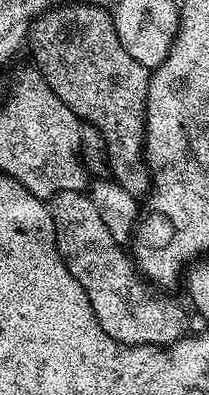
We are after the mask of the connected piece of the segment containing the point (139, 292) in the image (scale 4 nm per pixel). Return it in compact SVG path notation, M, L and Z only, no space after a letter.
M72 190L59 192L54 198L48 199L47 205L51 212L51 220L55 224L57 233L57 247L67 264L67 272L79 280L79 288L87 292L87 300L91 300L91 308L95 312L95 320L99 320L99 328L111 336L111 340L121 342L125 346L159 346L167 347L172 342L186 337L185 310L173 298L168 298L168 293L157 292L152 298L145 291L146 283L142 275L135 272L135 263L127 253L126 247L107 232L107 224L99 216L99 208L95 208L92 197L88 193Z

